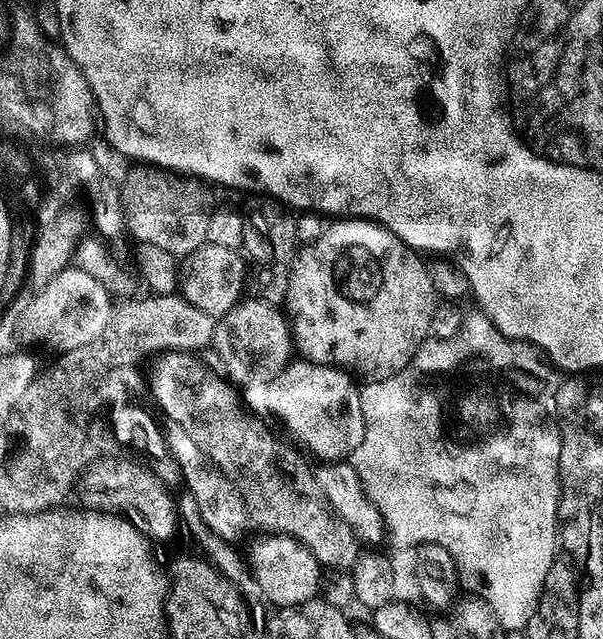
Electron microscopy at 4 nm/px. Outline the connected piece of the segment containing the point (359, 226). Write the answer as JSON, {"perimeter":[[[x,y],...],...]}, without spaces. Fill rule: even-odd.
{"perimeter":[[[342,218],[328,224],[319,241],[302,246],[288,268],[289,289],[283,304],[300,358],[328,363],[362,380],[386,379],[409,364],[419,345],[430,338],[431,317],[439,296],[424,259],[393,233],[365,219]]]}

